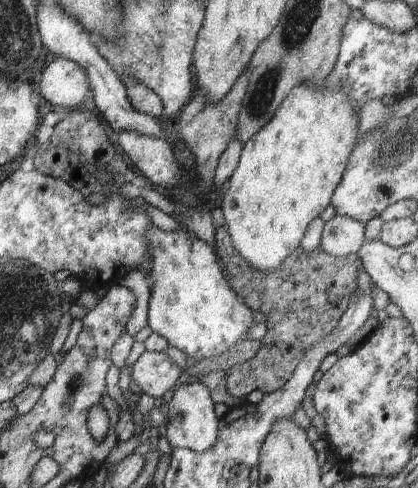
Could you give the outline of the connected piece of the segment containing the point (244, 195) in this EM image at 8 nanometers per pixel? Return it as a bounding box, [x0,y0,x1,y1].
[220,82,357,271]

